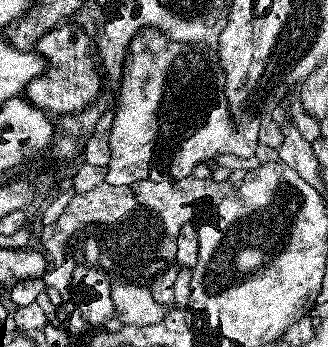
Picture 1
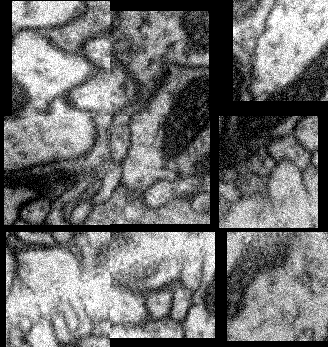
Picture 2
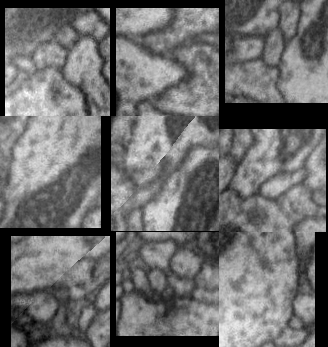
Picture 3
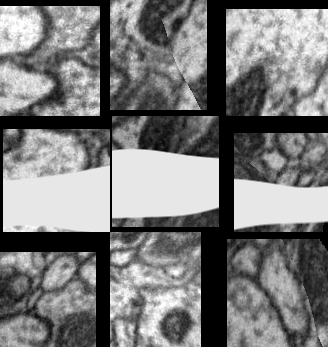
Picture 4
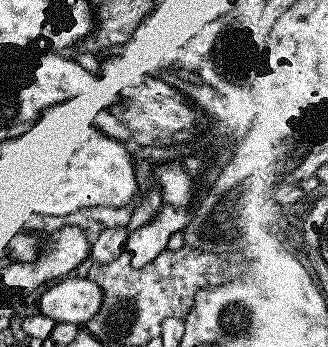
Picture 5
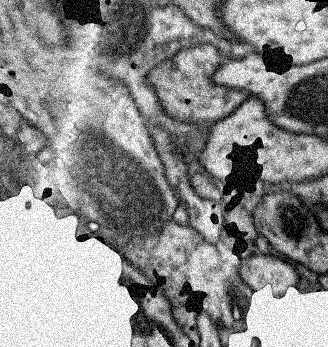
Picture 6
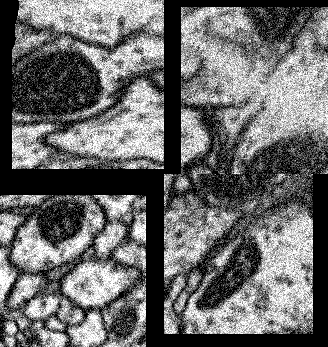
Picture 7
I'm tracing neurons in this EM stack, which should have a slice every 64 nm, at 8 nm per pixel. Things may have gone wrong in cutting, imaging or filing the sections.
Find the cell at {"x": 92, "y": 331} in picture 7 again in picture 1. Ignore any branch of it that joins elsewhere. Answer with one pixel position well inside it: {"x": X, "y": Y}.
{"x": 135, "y": 306}

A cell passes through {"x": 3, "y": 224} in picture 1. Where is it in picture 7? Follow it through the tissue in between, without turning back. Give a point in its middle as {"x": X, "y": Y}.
{"x": 5, "y": 224}

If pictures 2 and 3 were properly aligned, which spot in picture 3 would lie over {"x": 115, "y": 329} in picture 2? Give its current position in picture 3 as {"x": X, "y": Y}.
{"x": 213, "y": 302}

